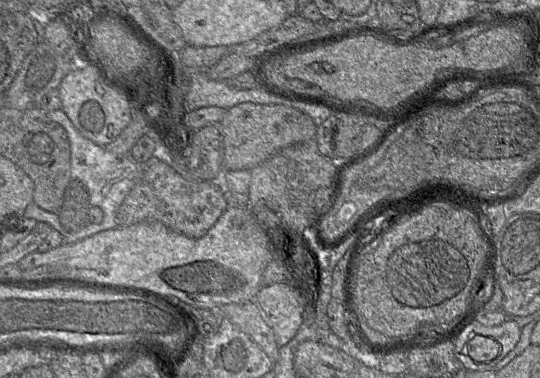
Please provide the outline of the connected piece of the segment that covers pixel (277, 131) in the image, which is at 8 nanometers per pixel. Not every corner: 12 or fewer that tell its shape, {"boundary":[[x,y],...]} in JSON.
{"boundary":[[240,103],[220,121],[223,171],[252,170],[317,126],[285,105]]}

